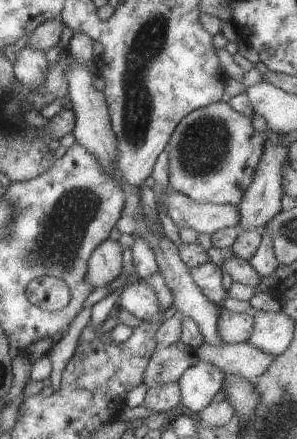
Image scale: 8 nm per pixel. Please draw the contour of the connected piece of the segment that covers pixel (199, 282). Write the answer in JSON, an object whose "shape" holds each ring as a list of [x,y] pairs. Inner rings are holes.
{"shape":[[[206,260],[200,266],[188,268],[188,272],[190,272],[190,278],[194,280],[196,286],[204,293],[204,296],[210,302],[221,306],[223,300],[226,300],[228,293],[222,286],[222,272],[220,271],[220,267],[216,266],[210,260]]]}

